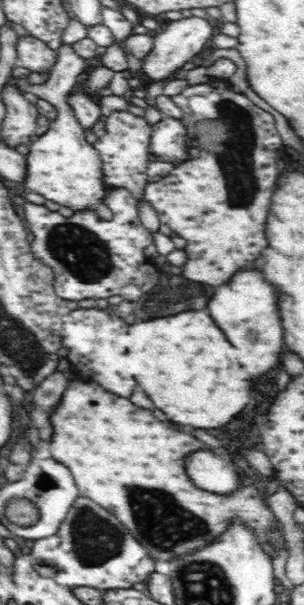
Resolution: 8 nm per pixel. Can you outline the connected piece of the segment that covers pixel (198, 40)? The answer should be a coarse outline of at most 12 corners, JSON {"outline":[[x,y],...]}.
{"outline":[[169,21],[142,59],[148,80],[194,60],[213,37],[209,21]]}

